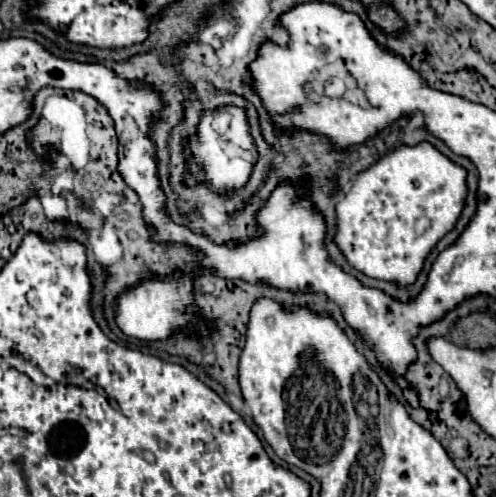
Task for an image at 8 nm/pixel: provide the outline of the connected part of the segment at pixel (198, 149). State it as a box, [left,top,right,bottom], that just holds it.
[186,108,256,192]

